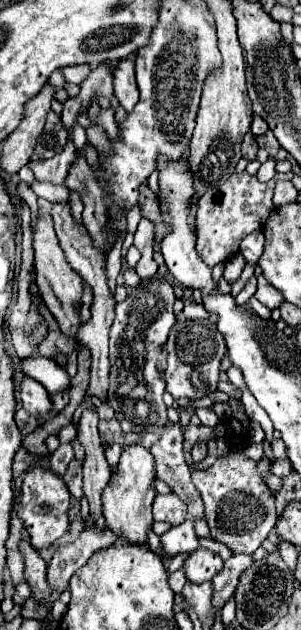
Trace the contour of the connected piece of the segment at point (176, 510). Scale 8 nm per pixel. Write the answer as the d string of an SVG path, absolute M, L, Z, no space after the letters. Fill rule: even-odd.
M173 493L157 495L153 501L153 519L181 525L187 519L187 505Z

